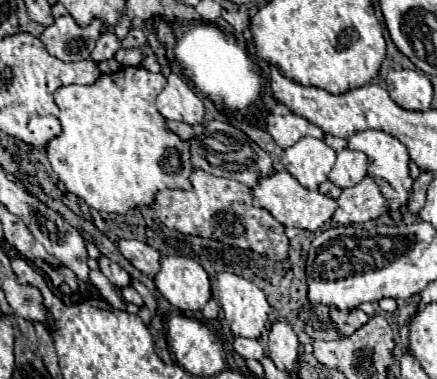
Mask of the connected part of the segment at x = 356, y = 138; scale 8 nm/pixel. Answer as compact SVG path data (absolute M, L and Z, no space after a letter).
M364 130L364 132L356 132L354 136L348 138L348 148L350 150L360 150L360 152L364 152L368 156L368 160L370 160L368 176L384 180L384 182L378 182L378 184L380 184L384 196L388 198L390 212L394 216L400 216L398 210L400 210L400 206L406 204L410 186L412 186L412 178L408 174L408 162L410 162L410 158L408 158L406 146L400 140L396 140L394 136L390 136L390 134L382 132L382 130Z

